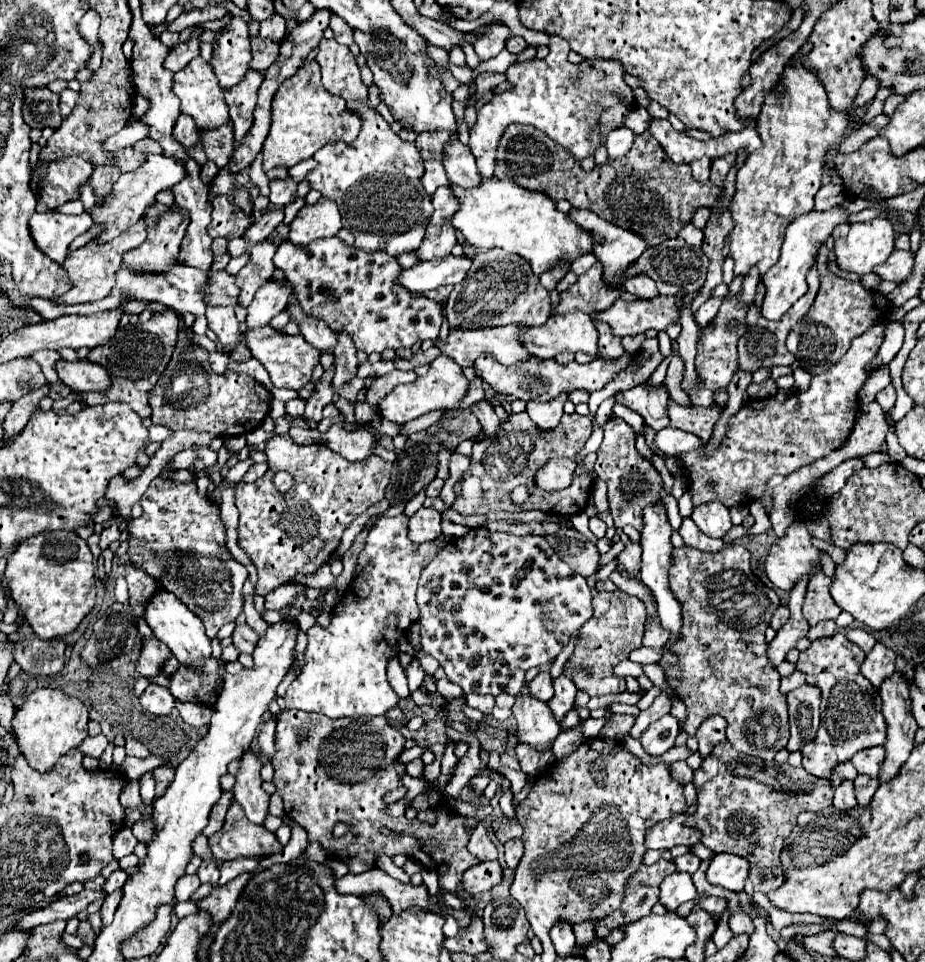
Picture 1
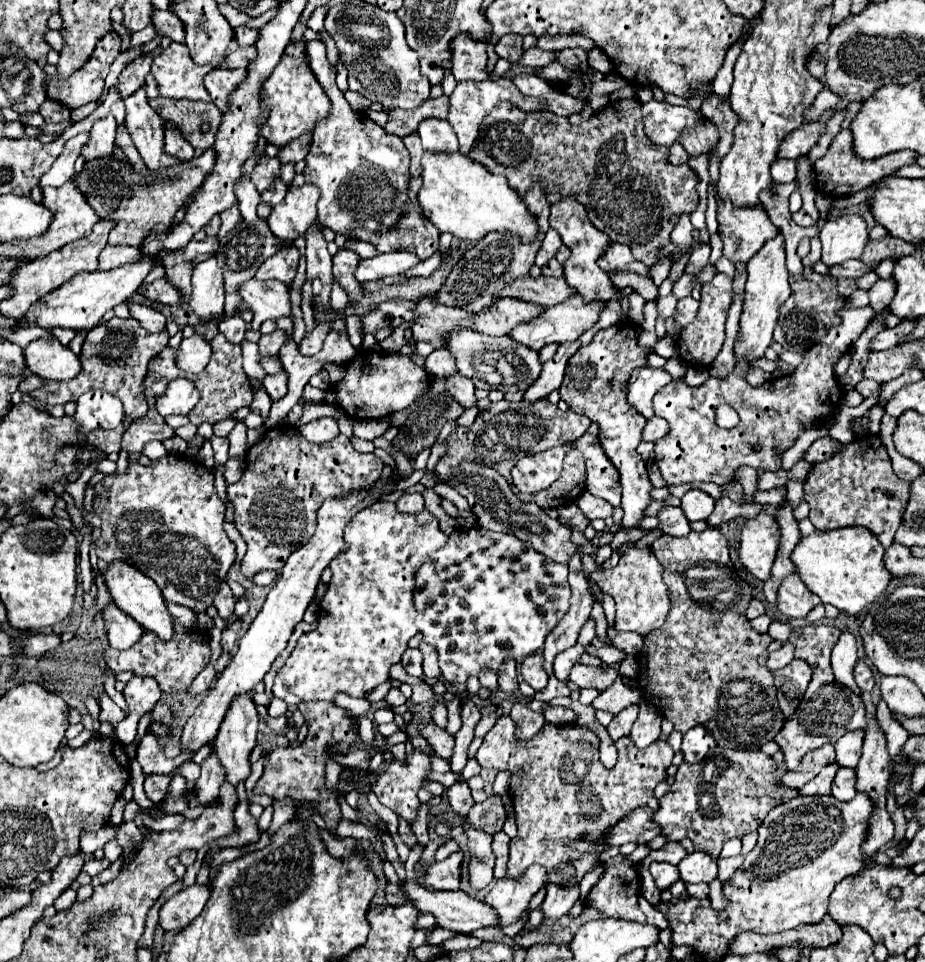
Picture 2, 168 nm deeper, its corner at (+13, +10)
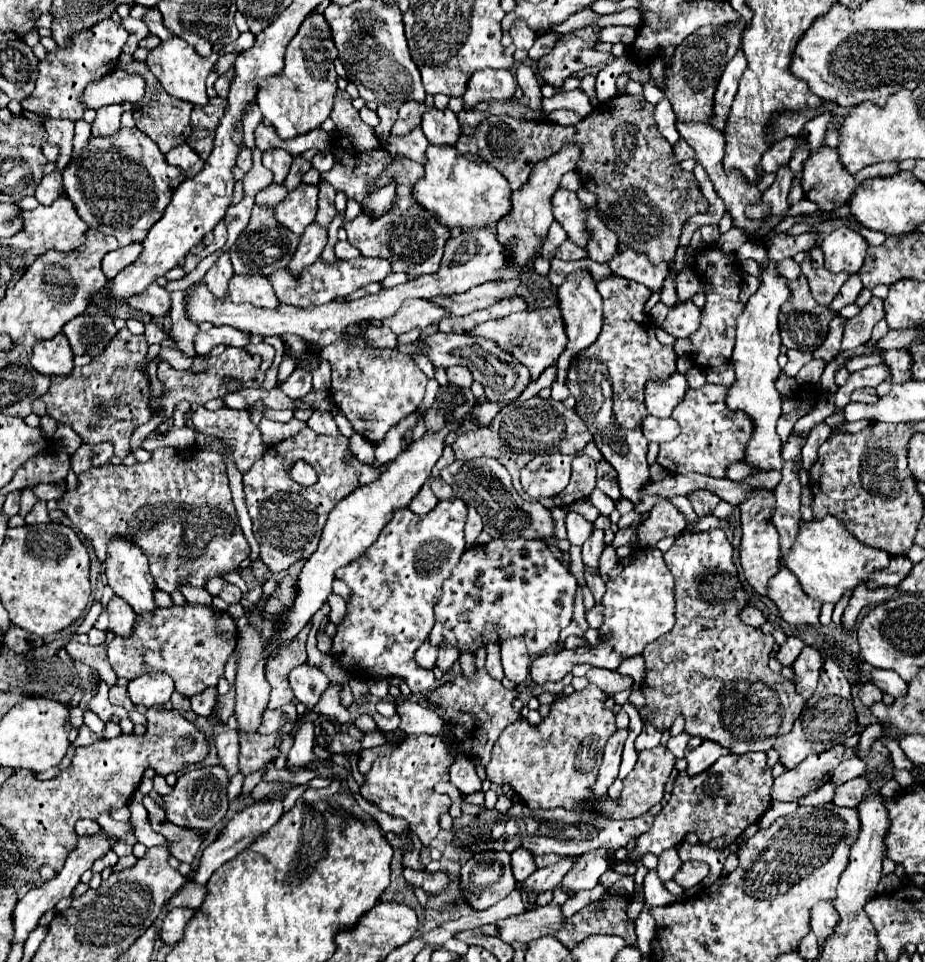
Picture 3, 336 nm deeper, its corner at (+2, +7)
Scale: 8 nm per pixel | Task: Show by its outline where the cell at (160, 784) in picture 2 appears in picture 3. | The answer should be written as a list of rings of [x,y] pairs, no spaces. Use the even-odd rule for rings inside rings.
[[[221,765],[213,767],[201,767],[187,771],[181,775],[169,795],[163,795],[163,809],[167,813],[167,819],[179,827],[189,827],[189,829],[213,829],[227,813],[229,803],[227,803],[227,773],[223,771]]]

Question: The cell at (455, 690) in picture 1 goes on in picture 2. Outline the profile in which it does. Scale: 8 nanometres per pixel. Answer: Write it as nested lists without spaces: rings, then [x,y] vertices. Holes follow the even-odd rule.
[[[426,642],[420,644],[420,650],[424,654],[424,664],[422,664],[424,666],[424,676],[438,678],[440,676],[440,668],[438,668],[438,654],[436,654],[436,650],[430,644],[426,644]]]

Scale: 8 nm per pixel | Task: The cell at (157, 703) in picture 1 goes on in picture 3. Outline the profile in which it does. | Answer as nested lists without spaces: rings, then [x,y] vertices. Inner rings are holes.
[[[145,673],[129,681],[127,691],[137,705],[165,705],[173,695],[173,679],[167,673]]]

